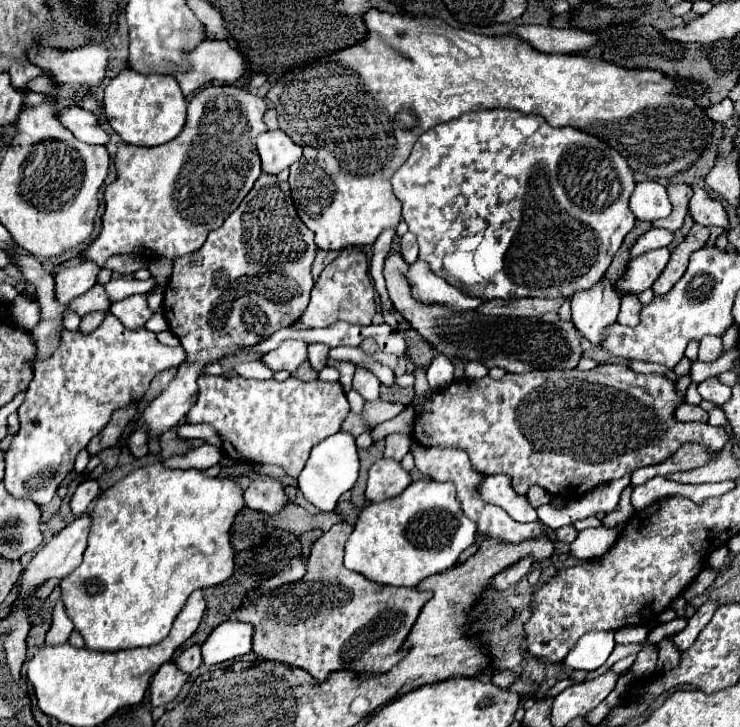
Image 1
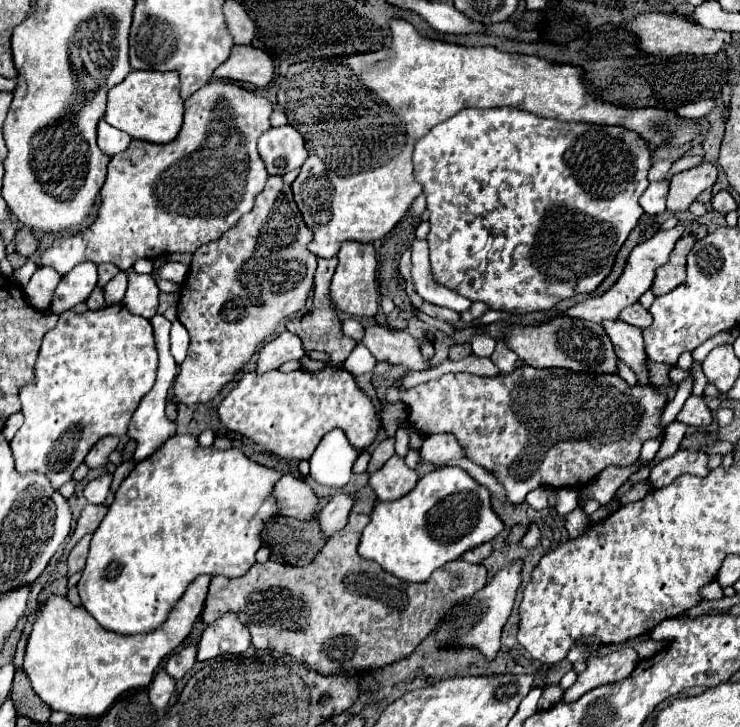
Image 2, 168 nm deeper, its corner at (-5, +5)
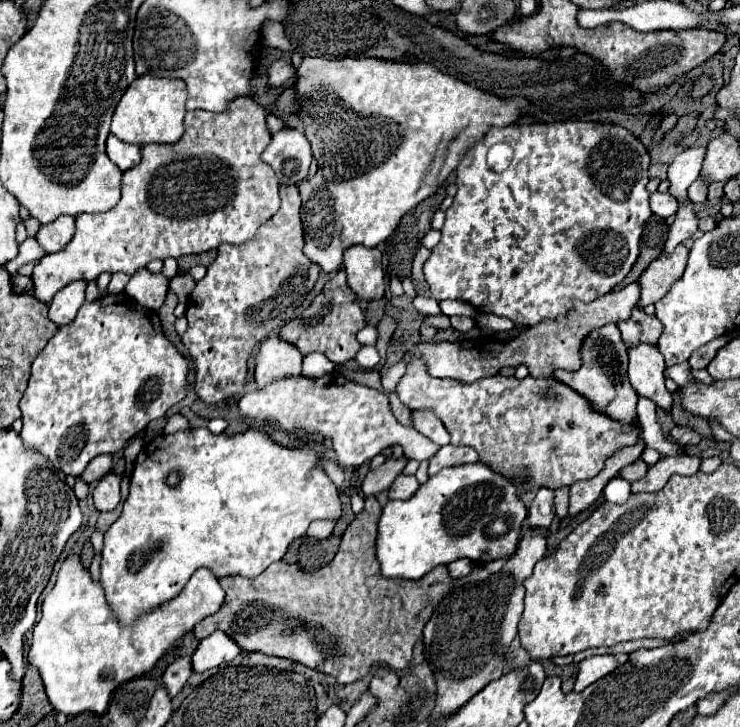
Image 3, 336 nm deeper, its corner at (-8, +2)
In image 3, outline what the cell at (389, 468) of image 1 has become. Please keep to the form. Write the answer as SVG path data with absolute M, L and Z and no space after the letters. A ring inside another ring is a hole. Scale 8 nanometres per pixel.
M400 474L396 478L396 482L392 482L390 490L388 490L388 496L390 500L408 500L416 490L418 490L418 480L416 476L406 476L406 474Z

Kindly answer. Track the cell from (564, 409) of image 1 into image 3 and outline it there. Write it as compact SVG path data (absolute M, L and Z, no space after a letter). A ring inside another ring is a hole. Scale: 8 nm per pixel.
M414 356L406 364L406 374L398 382L396 392L400 396L400 402L406 404L410 410L432 410L450 432L452 444L472 446L478 452L480 462L488 464L492 470L504 474L512 482L518 480L518 486L522 486L524 490L530 490L532 484L536 484L538 488L546 486L556 490L578 480L594 478L602 470L608 456L624 446L634 444L640 434L636 426L622 426L620 422L614 422L604 414L596 414L578 392L554 378L546 380L528 376L524 380L518 380L514 376L506 378L498 374L468 386L450 378L430 376L424 360Z

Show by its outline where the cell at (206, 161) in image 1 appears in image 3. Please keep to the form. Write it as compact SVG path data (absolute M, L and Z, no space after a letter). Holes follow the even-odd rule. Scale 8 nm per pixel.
M238 98L230 112L212 114L204 110L186 112L184 136L176 144L146 144L142 146L142 162L122 176L120 202L102 214L76 216L74 238L54 254L46 254L32 272L34 298L50 304L54 294L74 280L96 280L102 272L134 274L150 260L168 256L180 258L186 254L202 254L218 248L222 242L242 244L256 234L256 228L276 214L280 208L278 178L274 170L260 160L260 154L270 142L266 128L266 110L252 98Z

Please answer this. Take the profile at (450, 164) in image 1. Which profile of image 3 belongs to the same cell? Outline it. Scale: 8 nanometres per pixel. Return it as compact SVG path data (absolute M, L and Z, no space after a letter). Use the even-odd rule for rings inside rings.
M568 120L568 122L554 122L554 124L530 124L530 126L504 126L504 128L492 128L460 162L456 168L456 184L458 184L458 194L454 196L454 204L446 212L446 224L442 228L442 240L440 244L432 250L432 256L424 264L424 276L428 282L428 288L436 300L464 300L472 306L476 306L484 314L496 314L510 318L512 322L520 326L534 326L546 318L556 320L558 316L566 316L568 312L574 310L574 300L580 302L592 302L598 296L604 296L614 290L616 284L620 284L632 266L636 264L636 258L640 256L640 236L646 220L652 216L648 198L650 192L646 190L648 184L648 166L650 166L650 156L646 146L632 136L626 128L622 126L612 126L612 124L596 124L596 122L582 122L582 120ZM496 142L506 142L514 150L514 160L504 172L492 172L488 170L486 162L476 156L484 156L484 152L496 144Z

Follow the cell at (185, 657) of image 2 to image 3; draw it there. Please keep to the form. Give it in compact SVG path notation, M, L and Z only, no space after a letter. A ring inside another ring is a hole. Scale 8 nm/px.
M188 656L174 660L174 662L166 668L166 672L164 672L164 676L162 676L162 682L164 682L164 686L166 686L168 694L170 694L170 698L174 698L174 696L184 688L186 680L190 678L190 674L192 674L192 664L190 664L190 658L188 658Z

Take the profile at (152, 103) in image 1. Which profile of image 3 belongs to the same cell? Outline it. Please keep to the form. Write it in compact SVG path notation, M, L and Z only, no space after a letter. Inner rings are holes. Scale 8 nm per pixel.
M140 76L136 78L122 100L116 106L112 118L112 134L124 142L146 146L152 142L174 144L182 138L184 132L184 114L186 114L186 84L174 78L156 78L156 76Z

